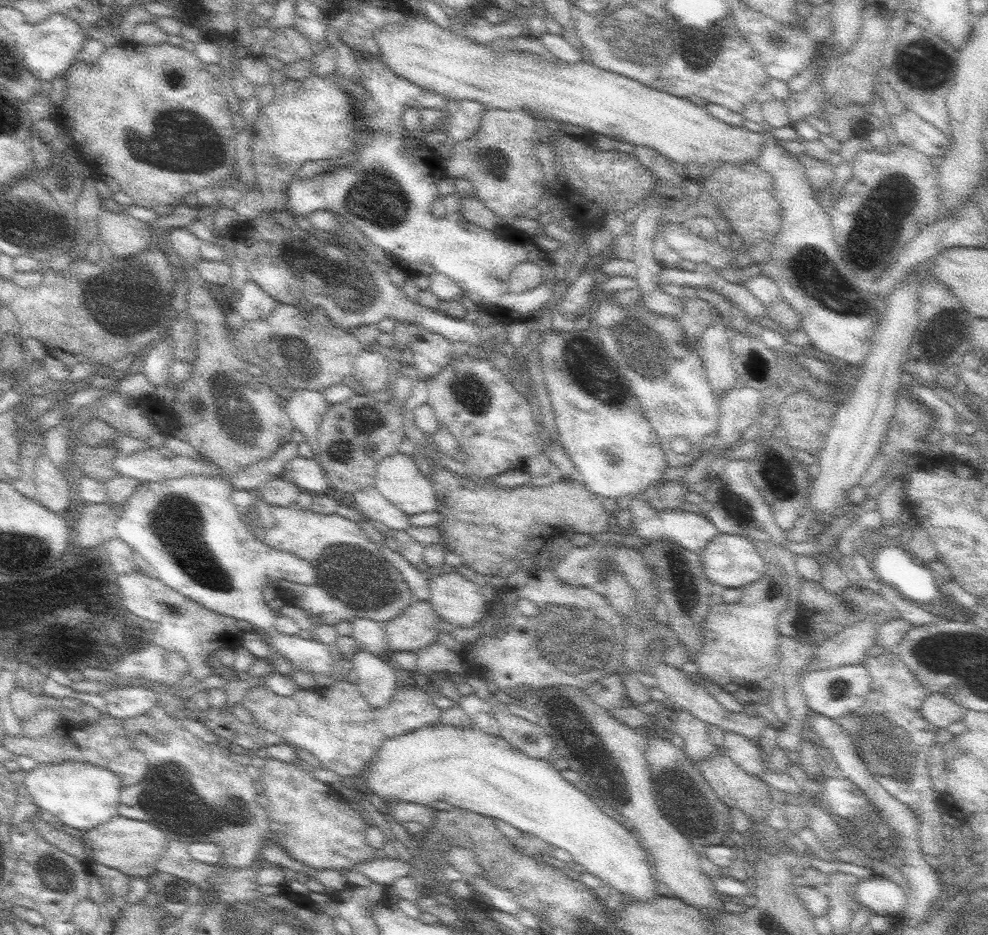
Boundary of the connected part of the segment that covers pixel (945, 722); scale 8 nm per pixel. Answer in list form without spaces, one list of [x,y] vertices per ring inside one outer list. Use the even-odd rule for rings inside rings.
[[[929,694],[929,698],[921,704],[921,714],[925,722],[929,722],[933,728],[947,728],[951,724],[963,722],[963,716],[967,710],[961,706],[961,702],[953,696],[941,696],[941,694]]]

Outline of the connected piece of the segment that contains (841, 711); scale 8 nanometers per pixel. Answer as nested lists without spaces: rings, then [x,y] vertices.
[[[849,664],[833,670],[805,672],[805,676],[801,678],[801,690],[805,694],[811,712],[815,710],[815,714],[823,714],[829,720],[839,720],[841,716],[853,714],[853,710],[865,704],[867,694],[871,690],[871,676],[863,664]]]

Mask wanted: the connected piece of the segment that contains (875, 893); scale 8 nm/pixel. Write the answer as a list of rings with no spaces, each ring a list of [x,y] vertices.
[[[873,876],[867,880],[859,880],[857,886],[857,902],[859,906],[867,906],[869,912],[899,918],[907,904],[907,892],[901,882],[893,882],[881,876]]]

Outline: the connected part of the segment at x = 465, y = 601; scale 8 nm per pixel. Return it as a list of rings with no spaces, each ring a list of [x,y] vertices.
[[[441,572],[429,580],[429,602],[439,620],[449,622],[453,628],[471,628],[475,622],[485,620],[491,606],[479,592],[479,586],[481,584],[473,584],[457,572]]]

